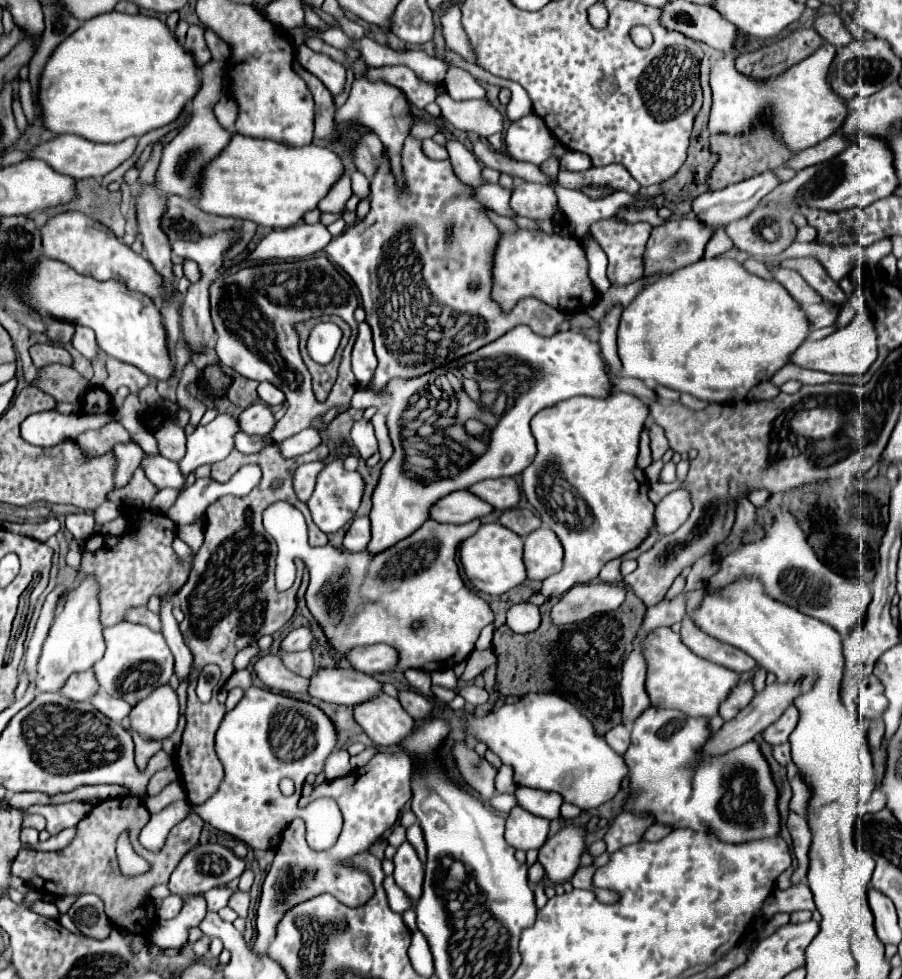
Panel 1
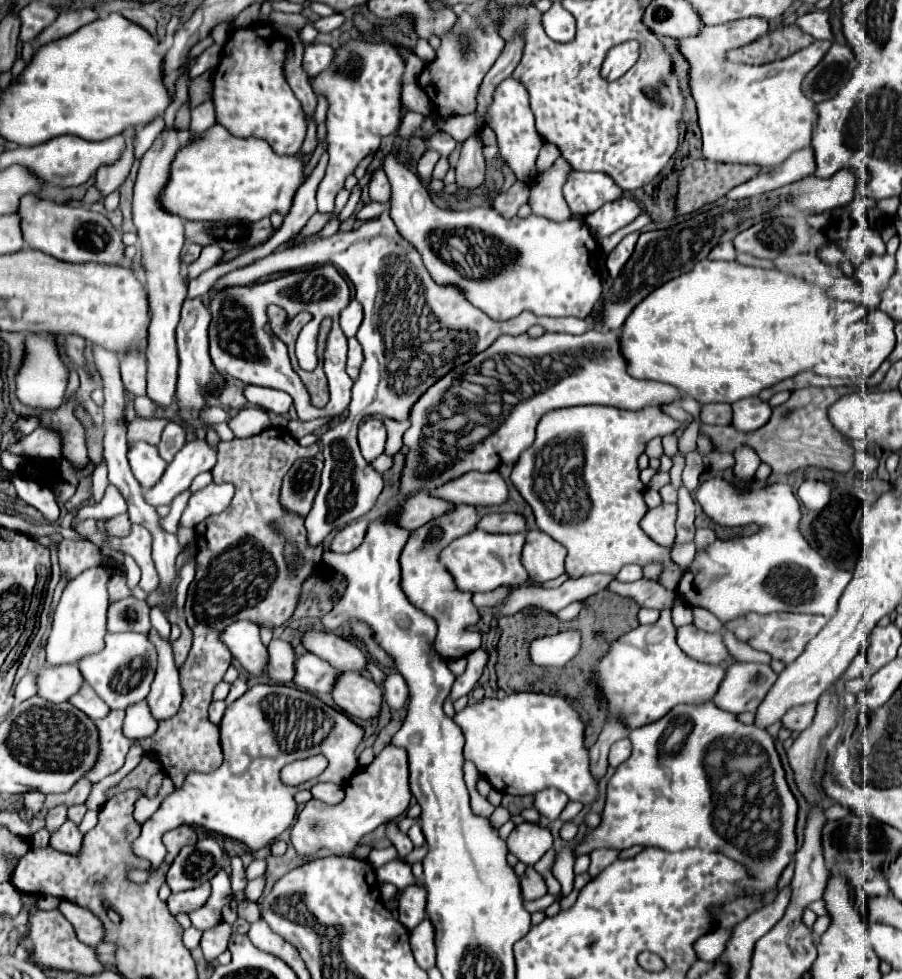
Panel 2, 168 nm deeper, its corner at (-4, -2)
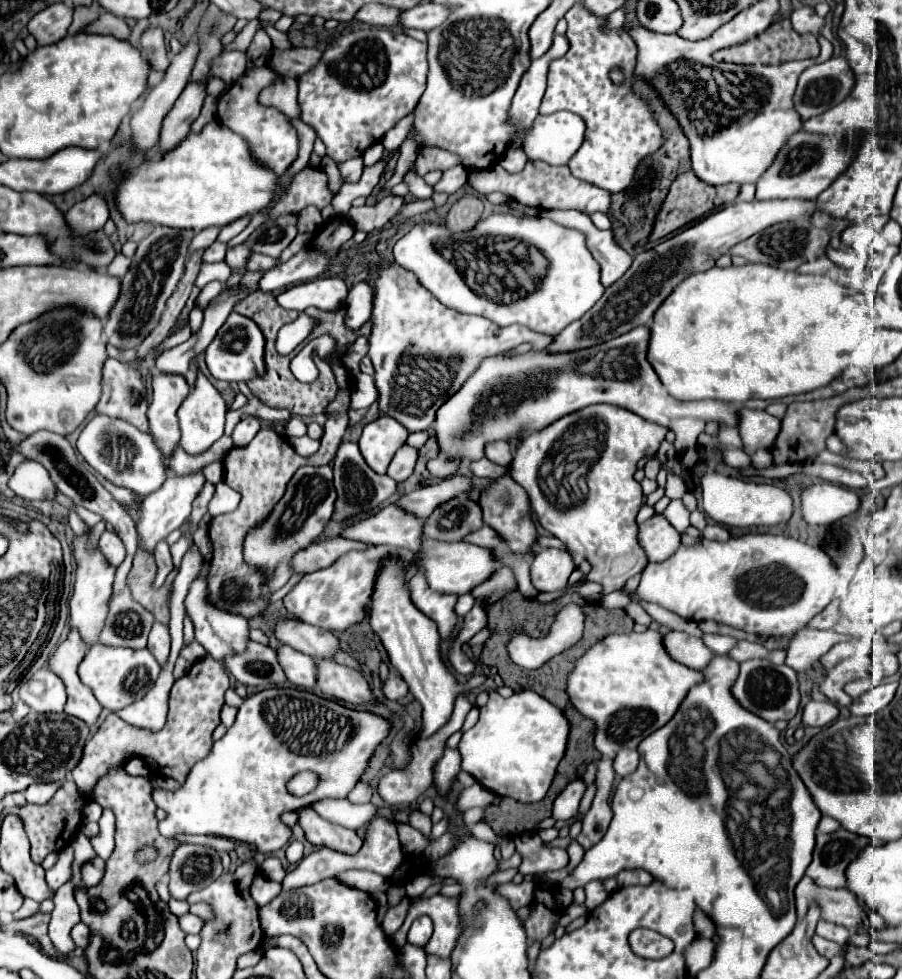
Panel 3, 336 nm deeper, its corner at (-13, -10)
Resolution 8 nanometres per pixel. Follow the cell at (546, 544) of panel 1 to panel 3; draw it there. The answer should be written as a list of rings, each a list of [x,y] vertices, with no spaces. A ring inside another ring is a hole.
[[[545,548],[533,560],[531,582],[539,592],[563,590],[573,570],[575,570],[575,564],[565,550]]]

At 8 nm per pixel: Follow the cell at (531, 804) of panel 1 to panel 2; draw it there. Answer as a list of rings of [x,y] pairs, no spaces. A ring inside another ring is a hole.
[[[556,788],[540,790],[534,800],[534,806],[538,808],[538,812],[550,820],[556,820],[566,804],[568,804],[568,796]]]

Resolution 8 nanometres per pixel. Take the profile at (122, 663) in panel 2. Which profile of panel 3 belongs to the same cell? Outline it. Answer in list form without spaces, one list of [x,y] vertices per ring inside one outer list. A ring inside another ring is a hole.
[[[95,644],[87,650],[83,662],[79,664],[79,678],[93,690],[95,698],[101,702],[103,708],[117,712],[131,702],[141,700],[147,690],[159,678],[159,662],[149,654],[147,648],[133,650],[133,648],[111,648],[105,644]]]

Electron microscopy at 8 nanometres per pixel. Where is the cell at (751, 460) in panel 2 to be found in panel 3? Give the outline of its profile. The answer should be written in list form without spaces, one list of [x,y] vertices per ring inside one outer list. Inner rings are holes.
[[[739,408],[737,428],[743,440],[743,450],[751,456],[759,448],[769,448],[779,434],[779,418],[765,410]]]

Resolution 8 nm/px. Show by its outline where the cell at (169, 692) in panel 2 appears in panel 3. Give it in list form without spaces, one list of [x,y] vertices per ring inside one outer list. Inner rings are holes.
[[[155,622],[153,628],[151,628],[151,634],[149,634],[149,642],[147,642],[147,648],[149,652],[157,658],[157,662],[161,666],[165,666],[165,662],[169,660],[169,632],[167,632],[167,626],[165,624],[159,624]]]

